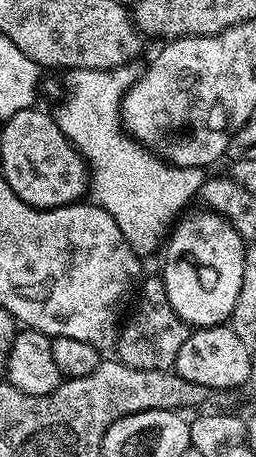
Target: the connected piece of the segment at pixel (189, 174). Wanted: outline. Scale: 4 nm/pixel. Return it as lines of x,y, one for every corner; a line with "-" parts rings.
121,65
116,69
70,70
65,79
65,100
58,105
57,111
55,110
55,120
59,129
71,142
73,150
82,160
85,158
85,163
89,166
87,187
89,191
93,190
92,202
111,213
115,225
119,225
123,237
129,242
129,248
138,256
144,257
151,254
157,246
162,246
167,232
182,214
181,209
192,199
193,194
195,197
200,192
207,175
200,167
179,167
164,158
156,159
147,148
140,147
135,140
128,139
121,132
125,92
135,82
134,76
129,76
127,68
128,66

